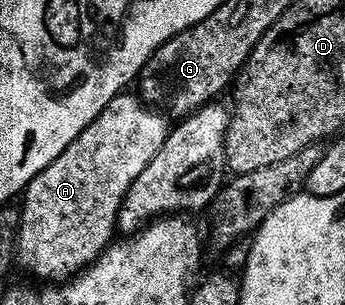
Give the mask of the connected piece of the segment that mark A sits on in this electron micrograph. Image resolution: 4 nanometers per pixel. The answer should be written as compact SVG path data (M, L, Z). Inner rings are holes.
M139 95L115 96L101 116L49 168L42 170L42 174L32 180L22 196L24 208L20 212L18 229L18 260L40 279L37 281L69 281L73 276L79 276L89 264L96 263L100 253L113 243L120 222L120 207L138 174L142 174L142 170L154 162L158 150L162 150L170 131L167 122Z

